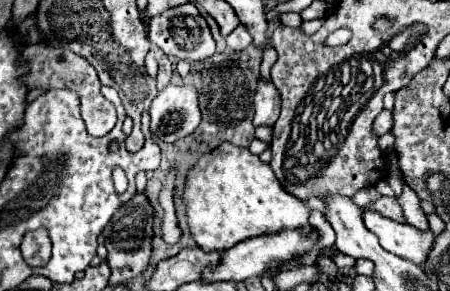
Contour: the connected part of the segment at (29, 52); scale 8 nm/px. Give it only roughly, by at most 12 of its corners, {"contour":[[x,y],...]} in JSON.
{"contour":[[26,46],[28,90],[80,96],[92,136],[106,136],[116,108],[100,94],[94,66],[68,48]]}

